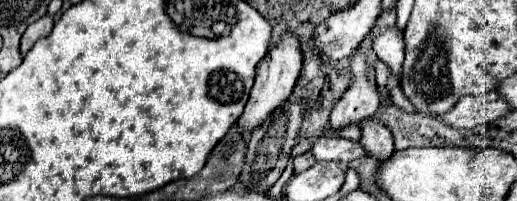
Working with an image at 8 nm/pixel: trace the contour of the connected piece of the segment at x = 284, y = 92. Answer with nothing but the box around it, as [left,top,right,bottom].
[240,32,304,130]

